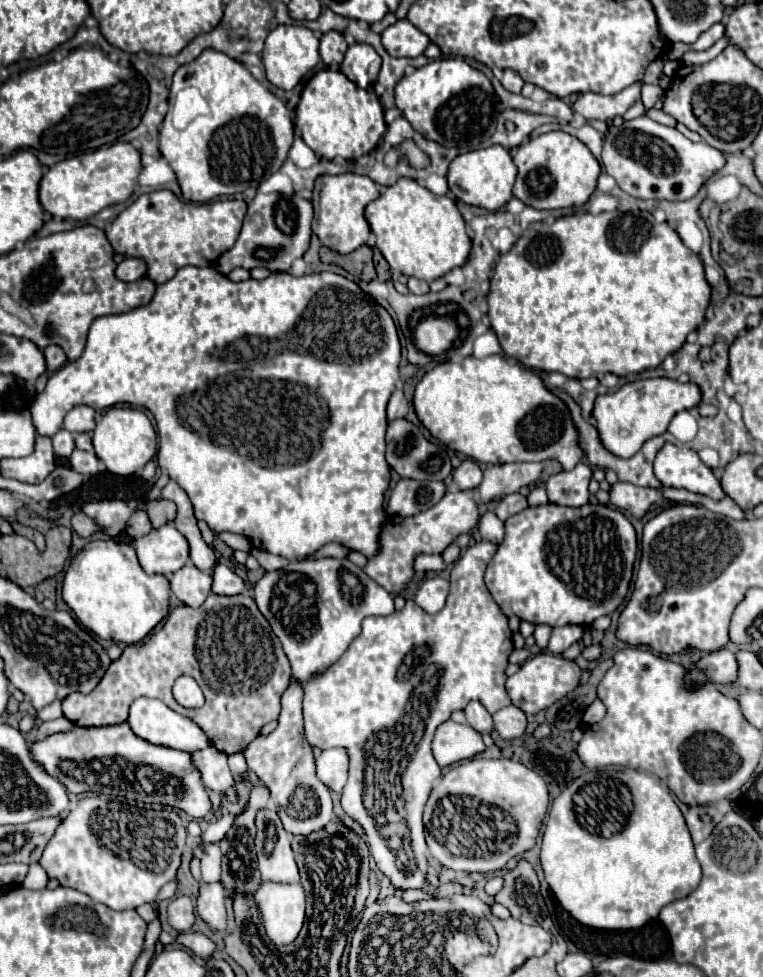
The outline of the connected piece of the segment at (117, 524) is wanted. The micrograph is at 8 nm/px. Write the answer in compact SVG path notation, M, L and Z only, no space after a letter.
M121 500L89 502L83 506L83 512L87 516L91 516L103 528L103 532L109 536L119 534L131 516L131 508Z

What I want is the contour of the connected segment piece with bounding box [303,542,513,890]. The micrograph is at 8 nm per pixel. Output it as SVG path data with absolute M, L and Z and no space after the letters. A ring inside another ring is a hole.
M477 542L461 554L451 570L451 590L441 612L427 614L413 600L407 600L405 608L399 612L389 616L367 616L361 624L361 634L351 642L347 652L331 664L331 668L305 684L303 718L307 742L321 750L333 746L347 748L351 768L341 806L363 826L379 870L391 878L399 890L427 886L427 844L421 808L429 798L433 782L441 776L441 768L431 752L431 740L437 726L447 722L453 710L463 710L471 700L481 702L491 714L511 706L511 698L505 690L505 668L513 652L513 634L507 626L507 616L483 582L487 562L493 558L495 550L497 546L491 542ZM423 704L429 714L425 734L419 740L419 706Z

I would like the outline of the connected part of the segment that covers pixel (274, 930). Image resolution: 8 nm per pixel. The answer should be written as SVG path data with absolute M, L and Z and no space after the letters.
M267 882L255 892L255 904L275 944L293 942L305 920L305 892L301 884Z

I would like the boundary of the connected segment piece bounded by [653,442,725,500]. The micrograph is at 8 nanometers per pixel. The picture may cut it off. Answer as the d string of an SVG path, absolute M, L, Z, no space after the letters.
M665 442L655 456L653 468L655 468L657 480L663 486L685 488L689 492L703 494L713 500L721 500L725 496L713 470L709 470L701 462L699 454L691 448Z

